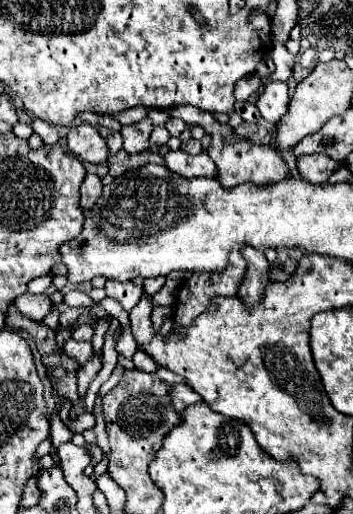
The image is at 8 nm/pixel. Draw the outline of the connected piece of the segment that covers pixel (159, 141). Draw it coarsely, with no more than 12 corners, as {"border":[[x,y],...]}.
{"border":[[155,127],[151,133],[151,147],[167,145],[169,131]]}

